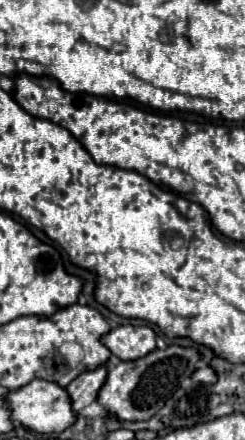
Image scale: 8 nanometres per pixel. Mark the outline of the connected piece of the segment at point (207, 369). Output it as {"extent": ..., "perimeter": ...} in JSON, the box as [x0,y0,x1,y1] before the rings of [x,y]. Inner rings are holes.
{"extent":[193,366,217,384],"perimeter":[[[203,366],[193,374],[193,380],[199,384],[209,384],[209,382],[217,382],[217,372],[211,366]]]}

